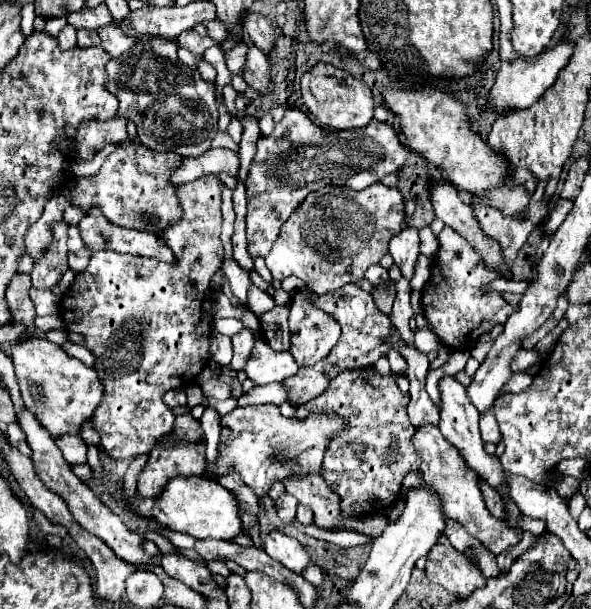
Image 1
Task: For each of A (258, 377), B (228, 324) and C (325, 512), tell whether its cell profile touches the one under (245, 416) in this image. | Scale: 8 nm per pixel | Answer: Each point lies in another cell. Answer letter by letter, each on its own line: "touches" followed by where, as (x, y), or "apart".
A: apart
B: apart
C: touches (301, 475)

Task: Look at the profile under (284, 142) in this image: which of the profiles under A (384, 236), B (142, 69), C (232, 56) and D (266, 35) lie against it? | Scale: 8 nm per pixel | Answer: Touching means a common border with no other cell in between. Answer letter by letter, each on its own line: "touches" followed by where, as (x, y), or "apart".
A: touches (305, 198)
B: apart
C: apart
D: apart

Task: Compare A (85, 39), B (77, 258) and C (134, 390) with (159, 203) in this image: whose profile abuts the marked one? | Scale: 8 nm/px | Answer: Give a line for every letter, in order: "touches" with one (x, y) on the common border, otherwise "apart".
A: apart
B: apart
C: touches (181, 210)

